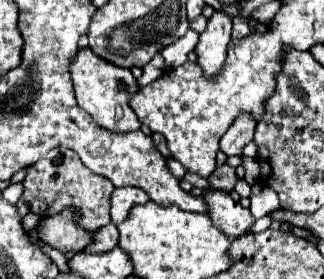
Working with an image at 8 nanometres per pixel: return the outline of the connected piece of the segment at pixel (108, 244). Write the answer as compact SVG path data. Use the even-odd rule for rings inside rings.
M107 224L107 226L99 228L93 236L95 236L95 242L85 248L85 252L89 252L89 254L111 252L117 246L117 240L119 240L119 232L117 232L115 224Z

